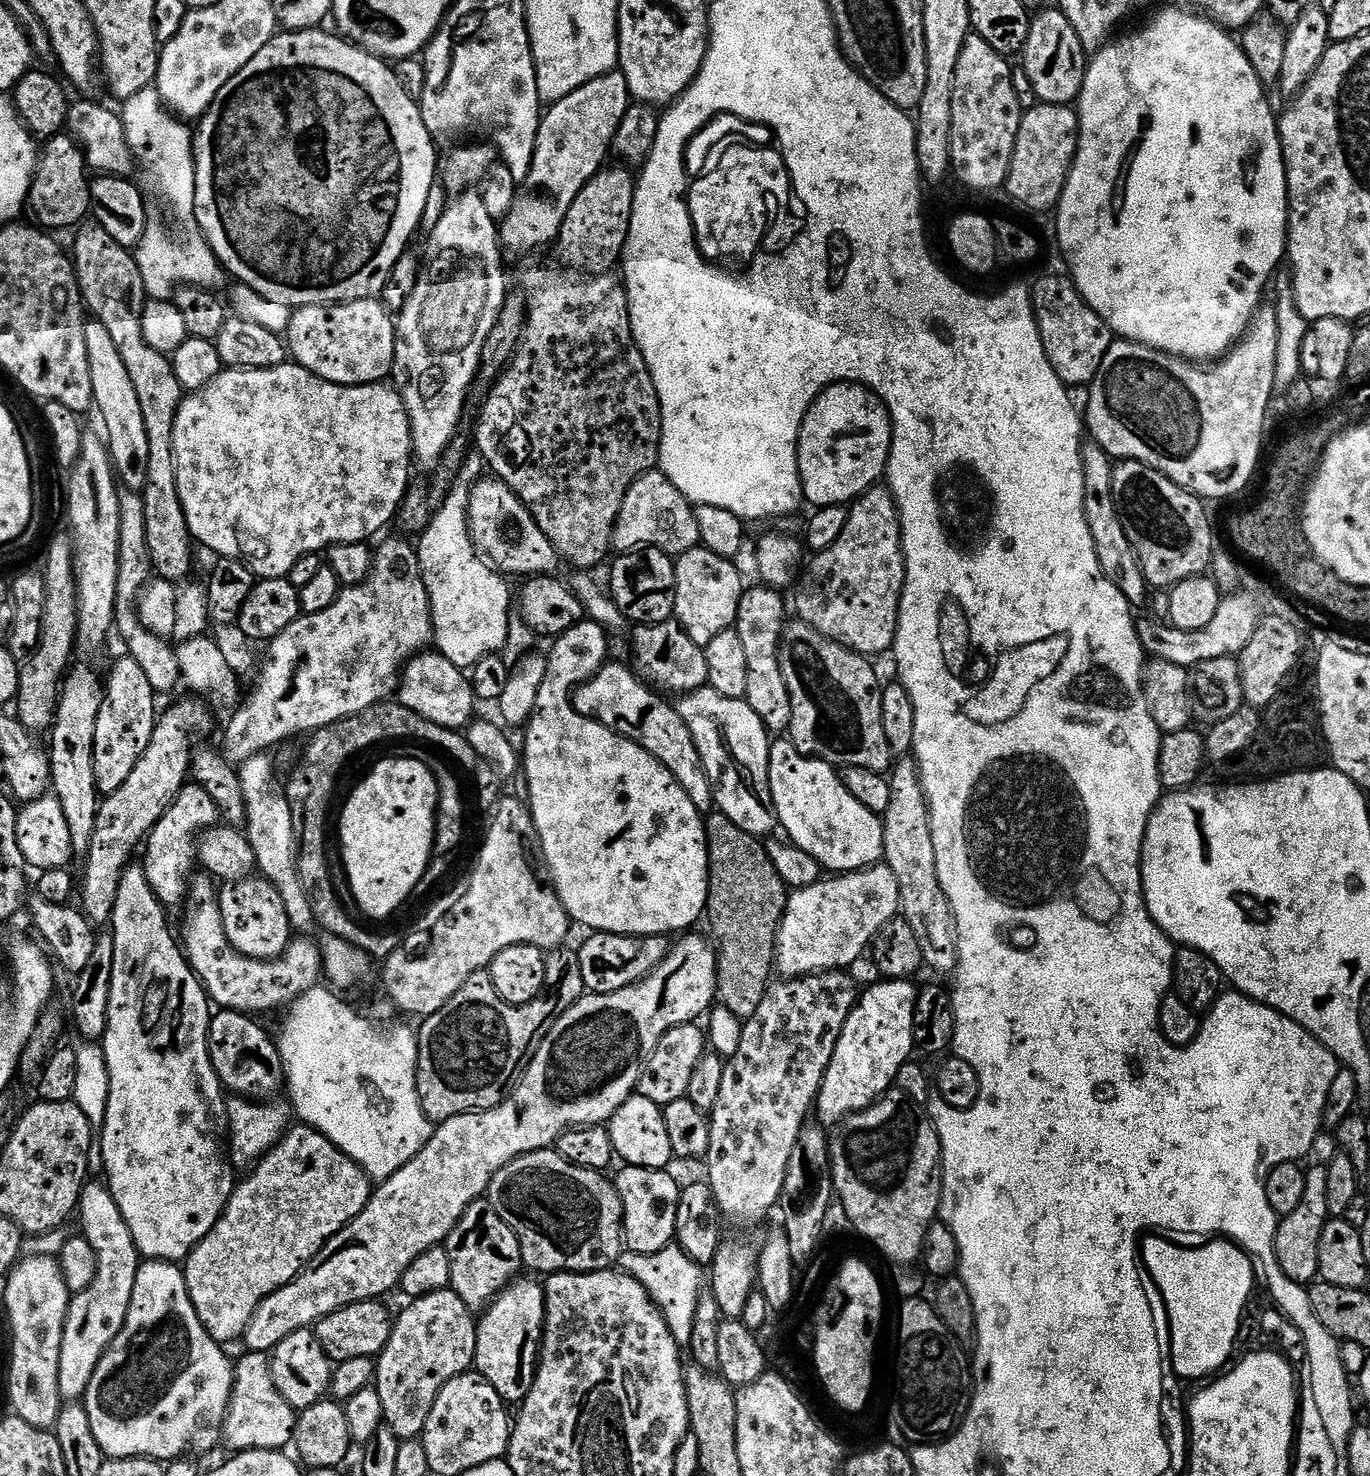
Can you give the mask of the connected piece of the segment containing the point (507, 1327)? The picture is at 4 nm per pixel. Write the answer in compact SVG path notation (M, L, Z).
M519 1280L487 1305L476 1329L475 1371L491 1382L505 1402L522 1402L530 1394L544 1335L544 1292L532 1280Z

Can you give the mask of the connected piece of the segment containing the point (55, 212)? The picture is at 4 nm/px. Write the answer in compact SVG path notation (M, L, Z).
M57 134L43 145L42 159L36 165L30 193L30 212L37 216L45 229L68 228L79 225L89 215L93 207L93 194L90 187L90 172L86 167L83 151L74 143L71 136Z

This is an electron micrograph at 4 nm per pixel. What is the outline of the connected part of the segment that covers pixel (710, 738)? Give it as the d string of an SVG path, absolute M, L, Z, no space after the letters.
M707 686L693 688L696 688L693 692L675 701L674 707L694 738L694 746L712 787L715 807L730 818L734 826L746 830L746 834L764 838L767 832L778 828L768 781L770 733L747 700L726 698Z

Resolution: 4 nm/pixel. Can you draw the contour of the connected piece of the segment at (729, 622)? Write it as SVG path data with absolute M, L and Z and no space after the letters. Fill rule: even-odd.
M697 546L675 557L676 611L674 619L684 627L686 634L702 650L718 634L733 627L742 611L740 599L744 596L744 580L733 561L714 554L708 548Z

